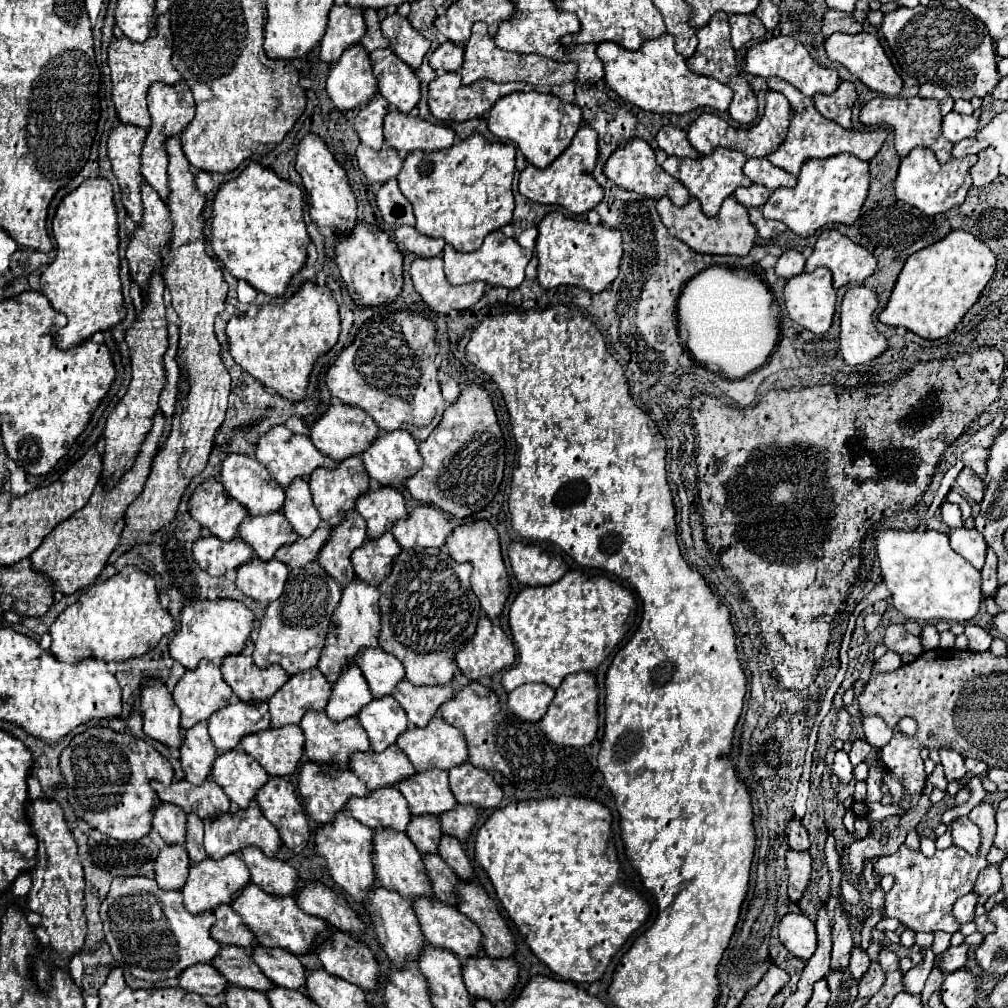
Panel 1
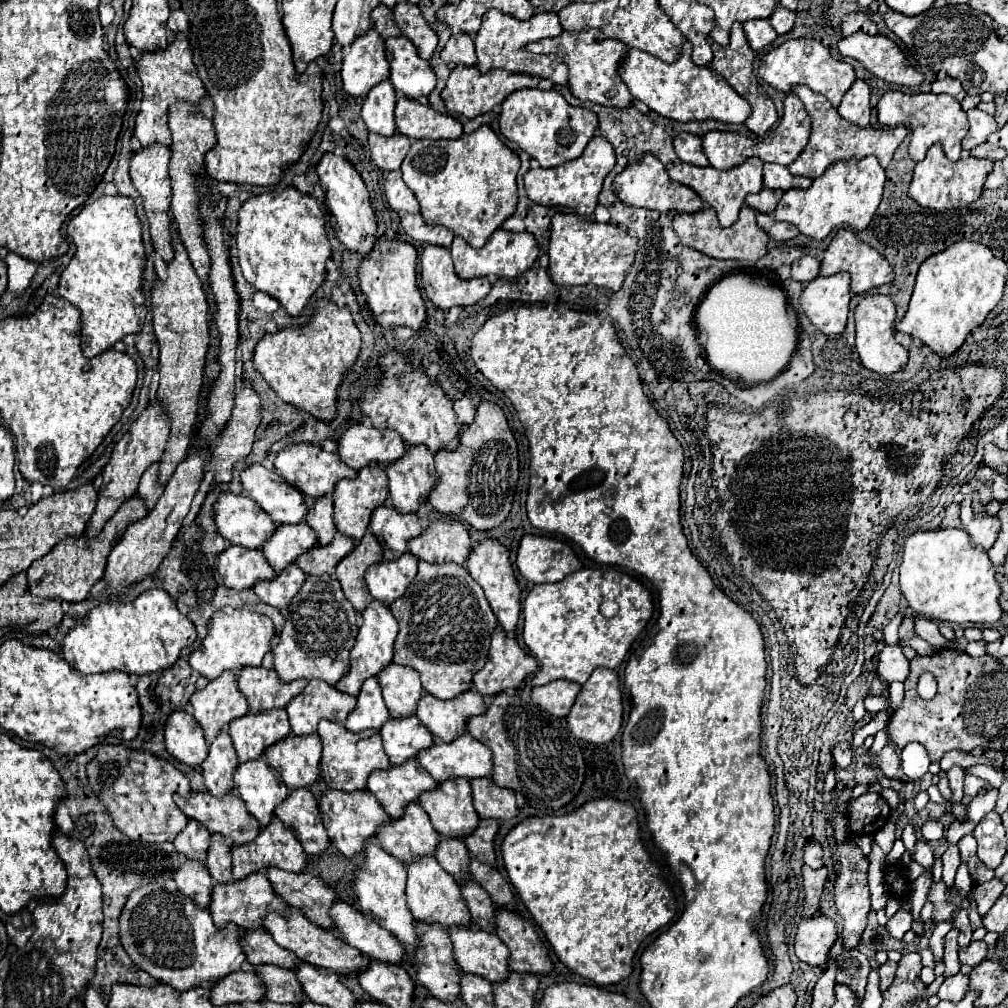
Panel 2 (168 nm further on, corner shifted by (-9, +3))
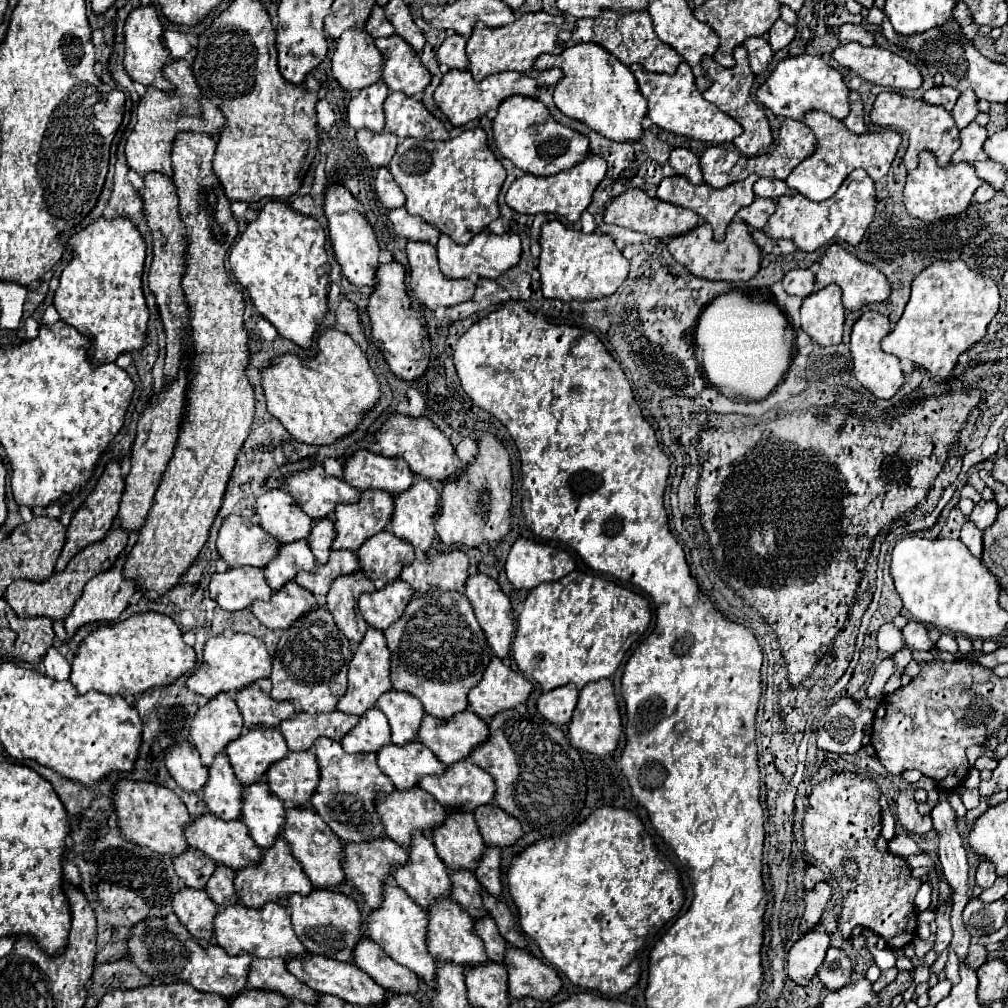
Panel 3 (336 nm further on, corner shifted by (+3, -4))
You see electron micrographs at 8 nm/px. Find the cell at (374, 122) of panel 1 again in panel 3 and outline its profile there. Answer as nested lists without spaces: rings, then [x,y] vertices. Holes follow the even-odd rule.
[[[378,80],[372,86],[366,86],[360,90],[356,98],[350,100],[348,104],[348,124],[354,130],[370,130],[374,134],[384,130],[384,110],[382,104],[388,96],[388,86]]]

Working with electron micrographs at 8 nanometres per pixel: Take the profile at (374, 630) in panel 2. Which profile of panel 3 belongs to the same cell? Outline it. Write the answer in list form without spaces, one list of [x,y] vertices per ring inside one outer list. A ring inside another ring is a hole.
[[[372,626],[366,630],[362,642],[358,644],[352,660],[350,660],[350,670],[348,670],[348,690],[346,694],[338,700],[338,710],[346,714],[356,714],[362,716],[368,708],[372,708],[378,700],[378,696],[386,690],[390,690],[390,650],[386,646],[384,632],[372,630]]]

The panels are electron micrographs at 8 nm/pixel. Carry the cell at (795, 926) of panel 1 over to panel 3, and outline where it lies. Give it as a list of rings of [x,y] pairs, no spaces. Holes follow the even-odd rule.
[[[812,928],[810,932],[802,934],[788,952],[788,976],[800,986],[806,986],[812,976],[818,972],[824,954],[828,950],[830,938],[824,930]]]

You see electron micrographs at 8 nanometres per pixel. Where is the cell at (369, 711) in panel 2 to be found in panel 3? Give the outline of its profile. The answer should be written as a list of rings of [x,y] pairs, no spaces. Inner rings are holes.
[[[370,708],[340,744],[348,754],[378,752],[382,746],[390,744],[390,726],[386,716],[378,708]]]

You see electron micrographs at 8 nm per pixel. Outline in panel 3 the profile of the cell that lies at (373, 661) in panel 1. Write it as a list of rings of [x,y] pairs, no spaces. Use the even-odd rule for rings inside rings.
[[[388,690],[386,694],[382,694],[382,698],[378,698],[376,706],[388,718],[394,744],[408,744],[416,740],[416,732],[424,716],[418,698],[414,698],[412,694],[402,694],[400,690]]]

